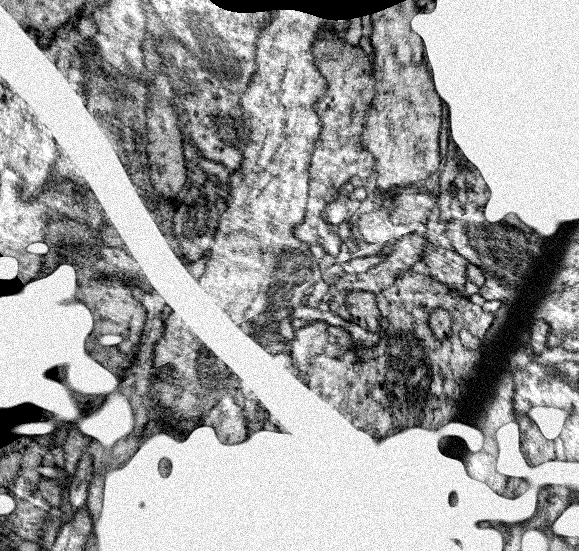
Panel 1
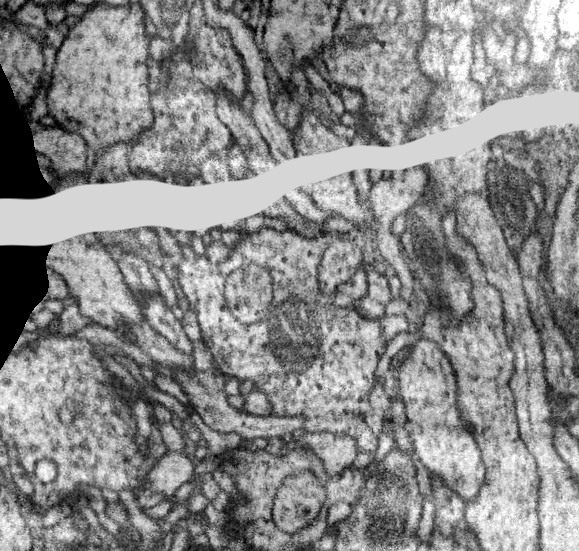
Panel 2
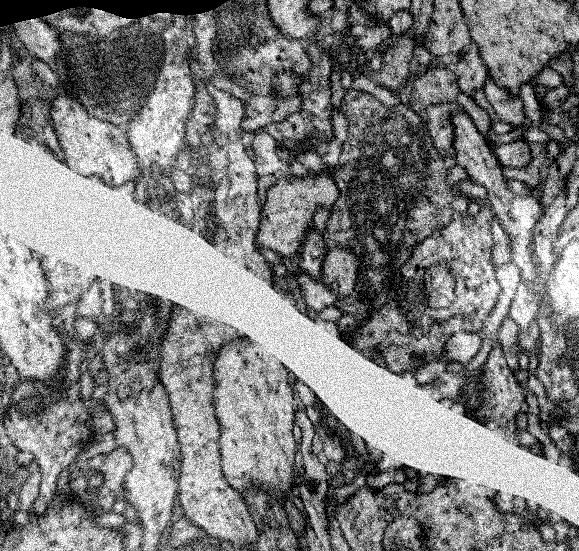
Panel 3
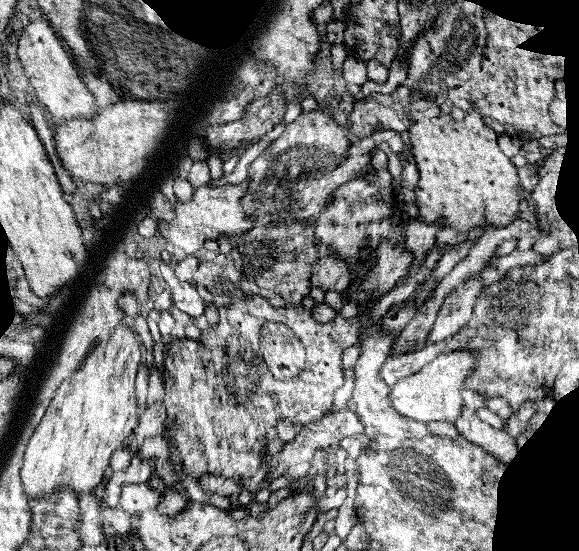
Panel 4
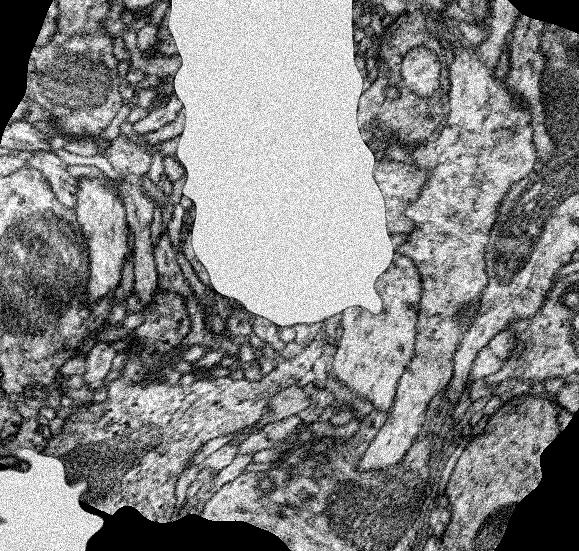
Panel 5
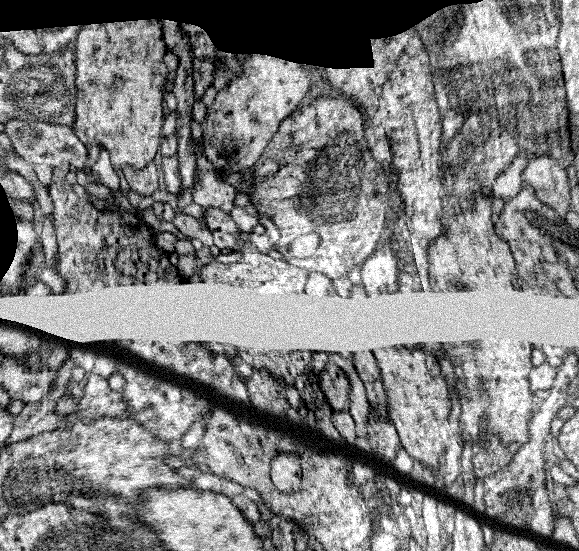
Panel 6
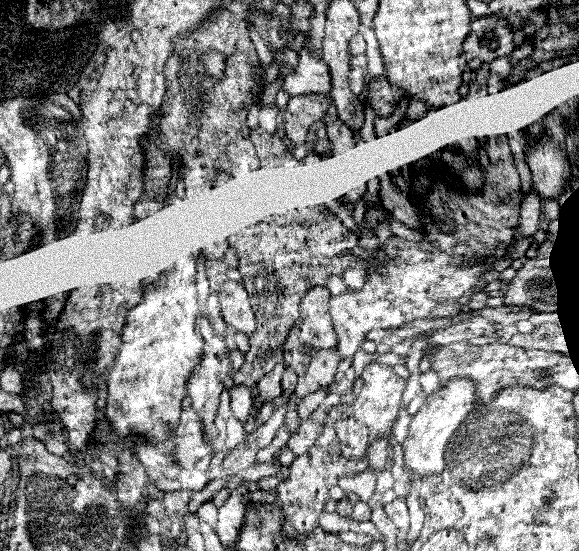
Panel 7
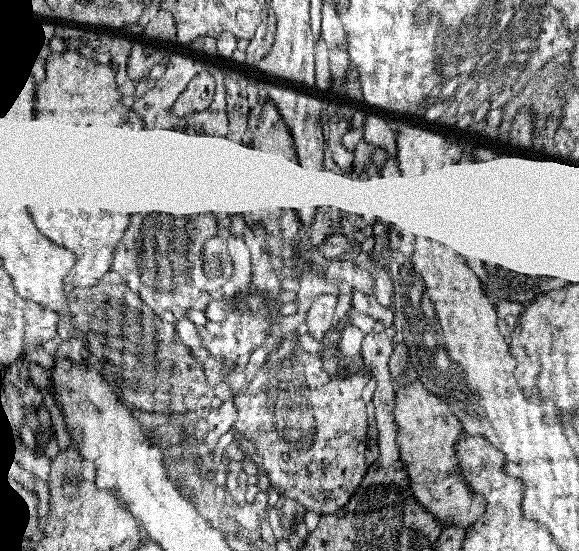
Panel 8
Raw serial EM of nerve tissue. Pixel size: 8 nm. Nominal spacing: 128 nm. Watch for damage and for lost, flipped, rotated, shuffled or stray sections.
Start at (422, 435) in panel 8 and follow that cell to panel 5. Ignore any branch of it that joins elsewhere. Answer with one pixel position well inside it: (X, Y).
(375, 350)

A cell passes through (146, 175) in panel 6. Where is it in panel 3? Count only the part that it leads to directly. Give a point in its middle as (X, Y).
(439, 86)

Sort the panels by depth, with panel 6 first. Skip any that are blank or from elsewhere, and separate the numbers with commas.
6, 7, 5, 3, 4, 2, 1, 8

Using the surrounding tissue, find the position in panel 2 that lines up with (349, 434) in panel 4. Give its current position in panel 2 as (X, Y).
(182, 376)

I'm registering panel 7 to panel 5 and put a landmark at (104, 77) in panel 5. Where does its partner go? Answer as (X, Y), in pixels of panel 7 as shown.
(535, 275)

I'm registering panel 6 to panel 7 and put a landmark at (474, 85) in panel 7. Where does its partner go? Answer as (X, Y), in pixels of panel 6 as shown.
(72, 190)

